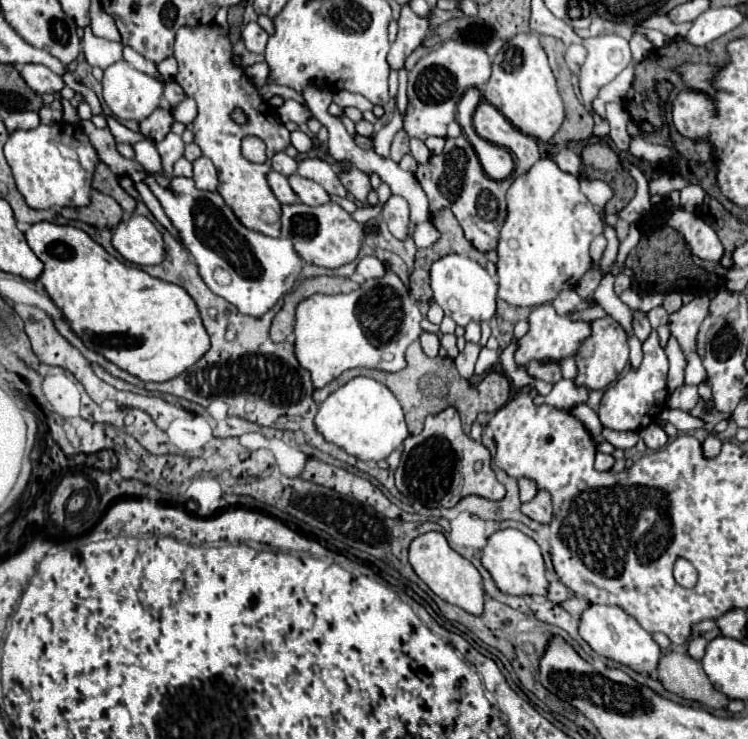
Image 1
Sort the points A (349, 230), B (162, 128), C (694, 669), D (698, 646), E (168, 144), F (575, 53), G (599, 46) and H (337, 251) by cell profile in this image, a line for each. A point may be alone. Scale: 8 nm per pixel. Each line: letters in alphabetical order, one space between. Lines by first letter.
A H
B
C
D
E
F
G

